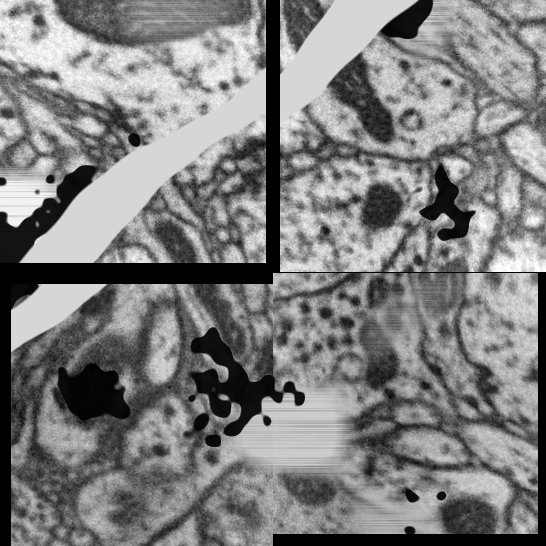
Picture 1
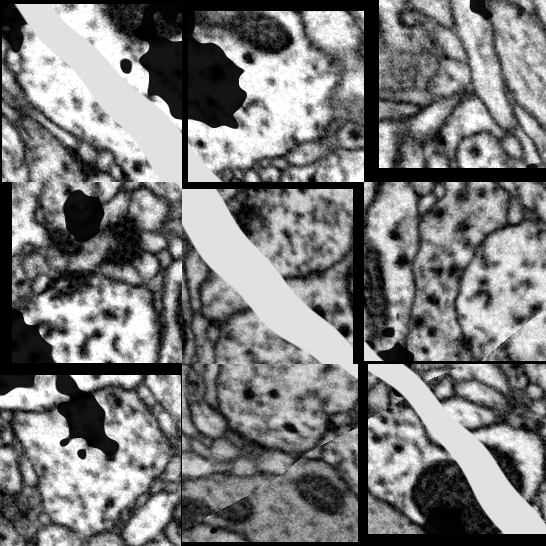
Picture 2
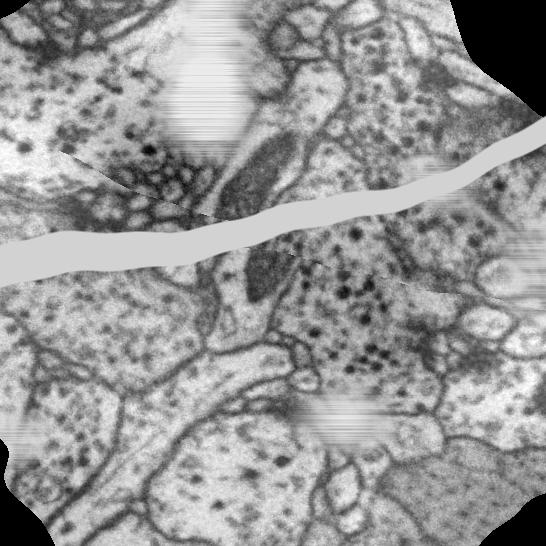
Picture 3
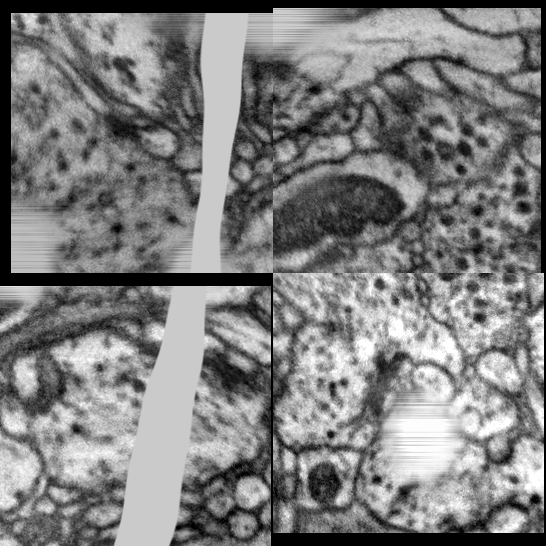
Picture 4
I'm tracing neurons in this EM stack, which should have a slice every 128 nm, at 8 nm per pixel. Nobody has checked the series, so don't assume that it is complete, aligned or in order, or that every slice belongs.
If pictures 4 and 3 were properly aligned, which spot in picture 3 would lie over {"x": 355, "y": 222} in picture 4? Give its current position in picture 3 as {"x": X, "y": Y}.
{"x": 285, "y": 169}

